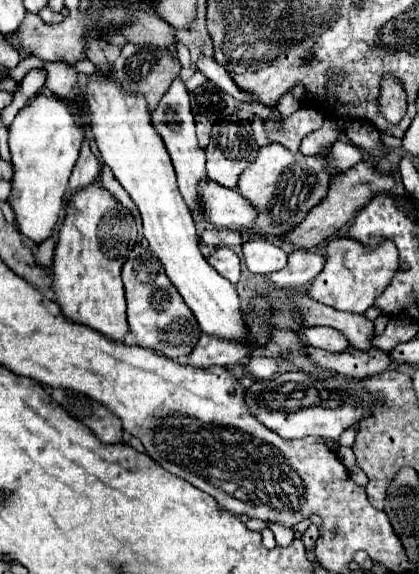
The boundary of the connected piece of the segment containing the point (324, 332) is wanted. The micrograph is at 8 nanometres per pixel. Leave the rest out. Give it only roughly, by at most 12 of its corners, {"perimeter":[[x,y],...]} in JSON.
{"perimeter":[[308,327],[310,345],[346,351],[350,341],[332,327]]}

